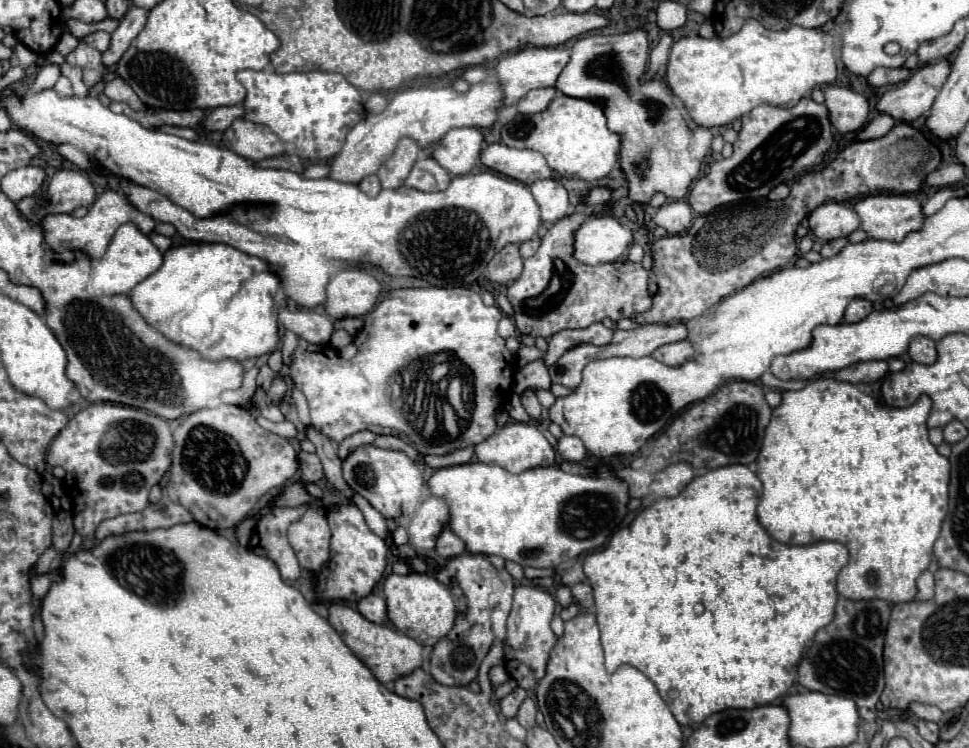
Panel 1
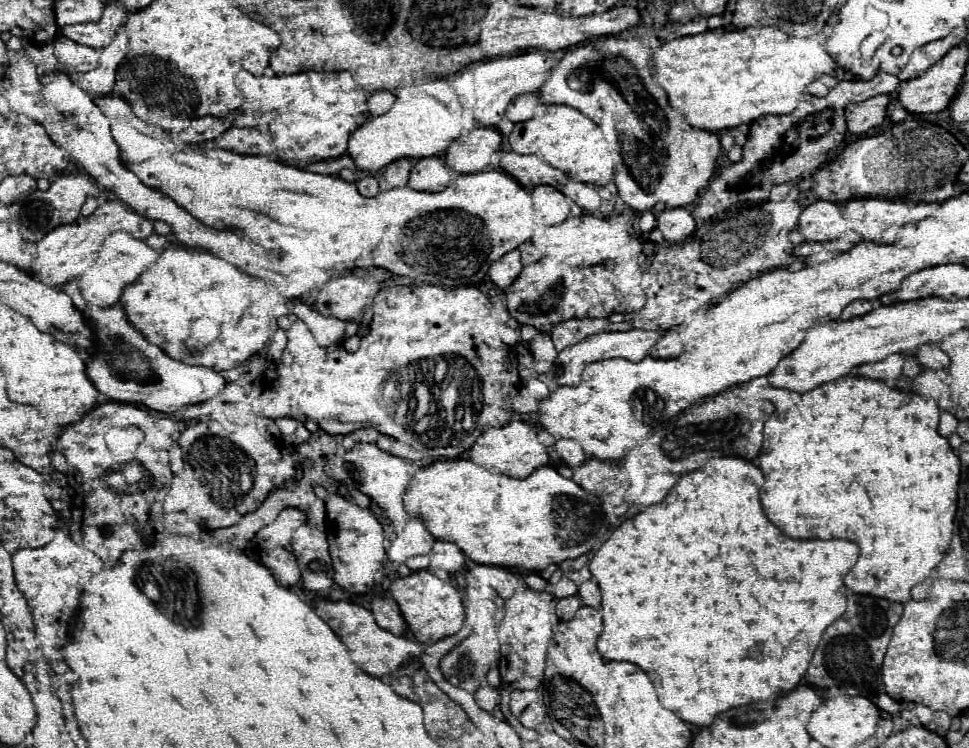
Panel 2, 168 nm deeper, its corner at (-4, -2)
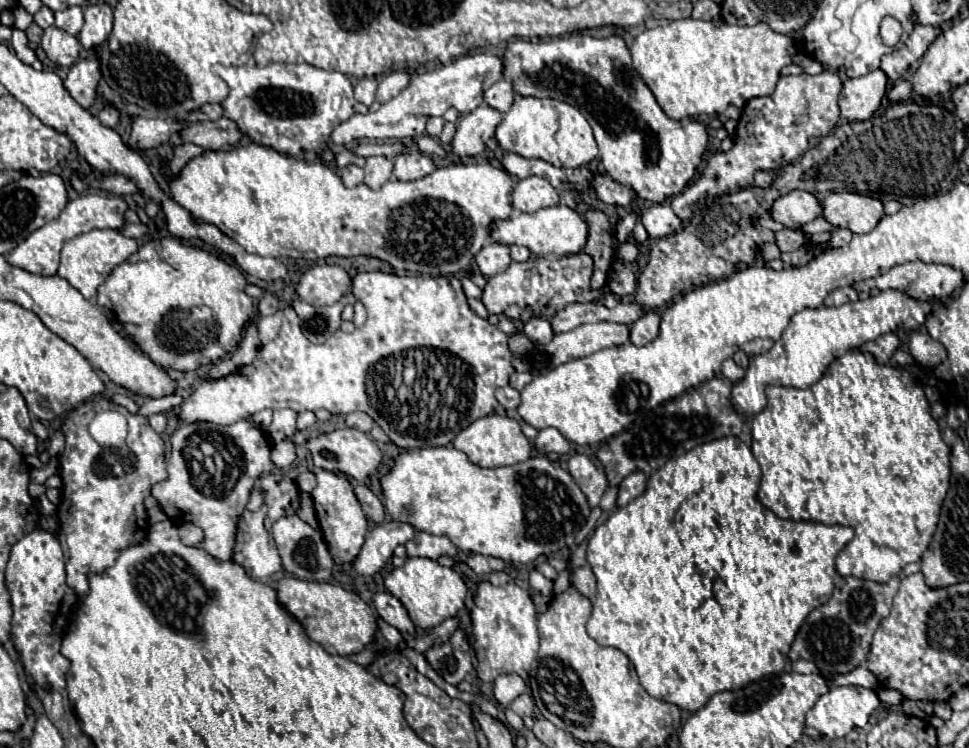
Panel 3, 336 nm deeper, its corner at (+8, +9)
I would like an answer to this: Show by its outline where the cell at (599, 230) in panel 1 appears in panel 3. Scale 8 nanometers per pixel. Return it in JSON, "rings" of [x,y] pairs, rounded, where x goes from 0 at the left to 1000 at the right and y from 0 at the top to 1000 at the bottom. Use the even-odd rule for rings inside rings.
{"rings":[[[571,275],[571,278],[560,278],[550,286],[529,286],[523,294],[509,294],[505,299],[507,305],[507,318],[515,326],[521,329],[542,329],[554,342],[562,340],[575,340],[575,342],[585,342],[598,337],[604,324],[606,324],[606,297],[602,297],[602,289],[595,286],[587,275]]]}

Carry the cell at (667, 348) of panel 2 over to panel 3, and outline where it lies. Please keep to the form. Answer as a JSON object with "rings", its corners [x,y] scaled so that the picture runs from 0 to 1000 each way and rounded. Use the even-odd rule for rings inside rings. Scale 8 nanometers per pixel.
{"rings":[[[676,414],[666,417],[657,430],[649,436],[649,441],[651,441],[649,455],[655,463],[666,463],[668,457],[676,455],[676,447],[680,447],[680,420]]]}

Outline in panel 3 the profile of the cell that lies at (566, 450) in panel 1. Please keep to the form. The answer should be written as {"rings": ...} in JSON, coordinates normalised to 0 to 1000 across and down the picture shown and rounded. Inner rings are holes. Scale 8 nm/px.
{"rings":[[[562,572],[554,580],[550,596],[554,599],[554,604],[558,607],[567,607],[567,604],[573,604],[573,607],[585,607],[587,604],[587,591],[577,580],[577,575],[573,572]]]}

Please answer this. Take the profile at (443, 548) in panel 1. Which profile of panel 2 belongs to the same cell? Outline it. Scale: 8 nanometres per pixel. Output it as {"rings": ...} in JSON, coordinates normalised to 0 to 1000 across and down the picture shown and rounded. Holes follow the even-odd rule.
{"rings":[[[457,721],[449,723],[443,745],[445,745],[445,761],[455,758],[455,761],[470,763],[470,761],[476,761],[480,753],[480,739],[474,734],[474,729]]]}

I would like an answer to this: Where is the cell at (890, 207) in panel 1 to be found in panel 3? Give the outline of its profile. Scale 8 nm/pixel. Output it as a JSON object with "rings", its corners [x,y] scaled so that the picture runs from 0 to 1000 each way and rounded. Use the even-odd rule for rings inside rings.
{"rings":[[[858,257],[847,270],[847,278],[849,278],[847,289],[856,299],[864,305],[874,305],[882,313],[899,310],[911,289],[909,267],[880,257]]]}

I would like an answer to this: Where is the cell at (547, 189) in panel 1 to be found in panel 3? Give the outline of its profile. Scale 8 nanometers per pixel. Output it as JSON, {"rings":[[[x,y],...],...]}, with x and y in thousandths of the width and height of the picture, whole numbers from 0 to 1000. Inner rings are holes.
{"rings":[[[546,235],[542,241],[534,241],[527,257],[527,275],[538,283],[554,283],[562,275],[577,273],[577,262],[573,251],[556,235]]]}

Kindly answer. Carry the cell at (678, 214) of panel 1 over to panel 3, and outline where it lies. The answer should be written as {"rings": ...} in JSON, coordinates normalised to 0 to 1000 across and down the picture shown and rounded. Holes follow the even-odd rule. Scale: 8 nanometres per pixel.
{"rings":[[[672,273],[662,286],[662,299],[670,310],[672,318],[684,318],[703,307],[703,294],[697,289],[690,273]]]}

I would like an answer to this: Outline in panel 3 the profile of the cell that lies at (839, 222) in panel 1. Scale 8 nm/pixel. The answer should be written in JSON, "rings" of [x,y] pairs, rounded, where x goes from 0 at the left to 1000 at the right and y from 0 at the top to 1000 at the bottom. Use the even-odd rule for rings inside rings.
{"rings":[[[816,254],[798,270],[794,286],[800,297],[806,297],[808,302],[822,307],[829,299],[847,289],[847,281],[843,265],[837,257]]]}

